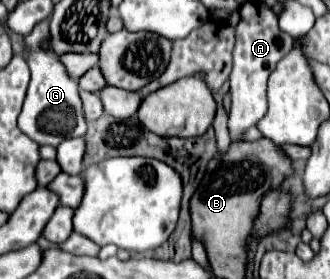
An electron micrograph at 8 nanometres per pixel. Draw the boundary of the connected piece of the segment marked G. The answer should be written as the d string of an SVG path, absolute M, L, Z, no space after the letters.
M49 20L39 22L33 32L25 36L25 62L31 70L31 82L23 104L23 112L19 116L19 128L41 146L59 146L65 138L83 136L87 132L87 120L79 96L79 80L65 70L61 58L51 48L43 48L49 38Z

